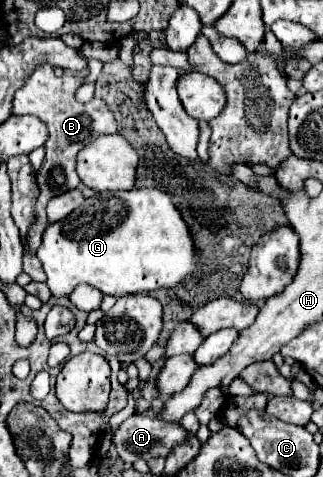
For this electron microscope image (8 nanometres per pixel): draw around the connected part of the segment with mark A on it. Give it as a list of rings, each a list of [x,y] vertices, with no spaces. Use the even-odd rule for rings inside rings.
[[[131,415],[113,437],[117,453],[127,461],[147,461],[153,457],[167,457],[189,431],[181,423],[163,423],[157,417]]]

